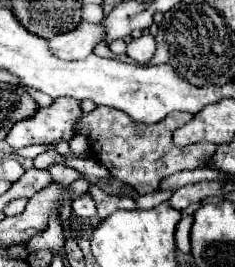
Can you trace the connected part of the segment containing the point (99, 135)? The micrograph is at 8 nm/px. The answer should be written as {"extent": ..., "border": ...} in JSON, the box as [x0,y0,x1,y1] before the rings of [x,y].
{"extent":[74,106,216,193],"border":[[[97,106],[90,113],[82,113],[82,117],[74,123],[74,133],[80,133],[90,143],[90,155],[100,161],[112,177],[120,179],[122,183],[128,183],[138,193],[152,193],[156,191],[158,183],[174,171],[194,170],[206,165],[216,145],[214,143],[198,143],[188,147],[178,147],[172,141],[172,133],[182,127],[184,123],[192,121],[192,113],[174,113],[164,117],[160,123],[154,125],[142,125],[129,120],[126,113],[106,107]]]}

